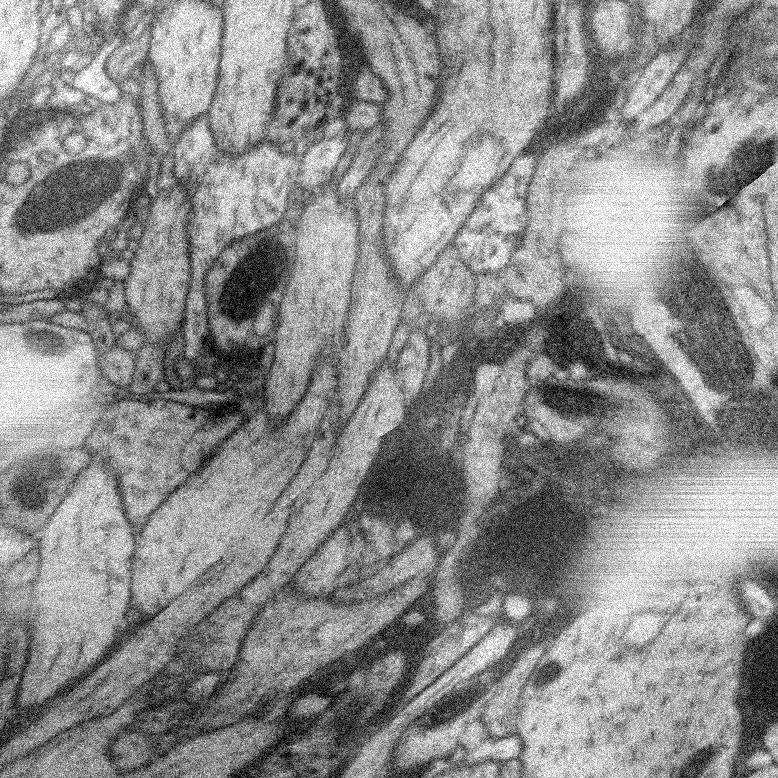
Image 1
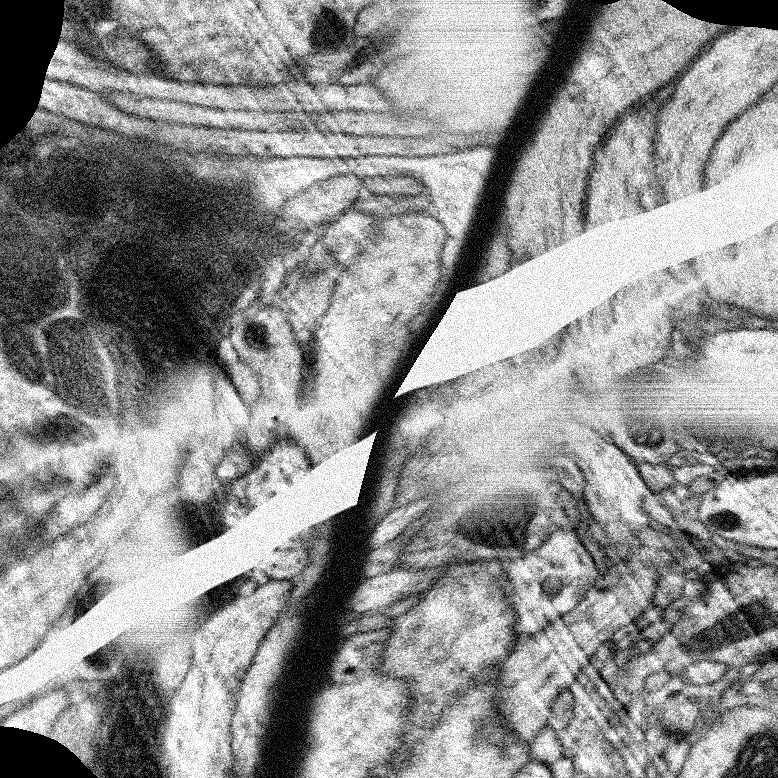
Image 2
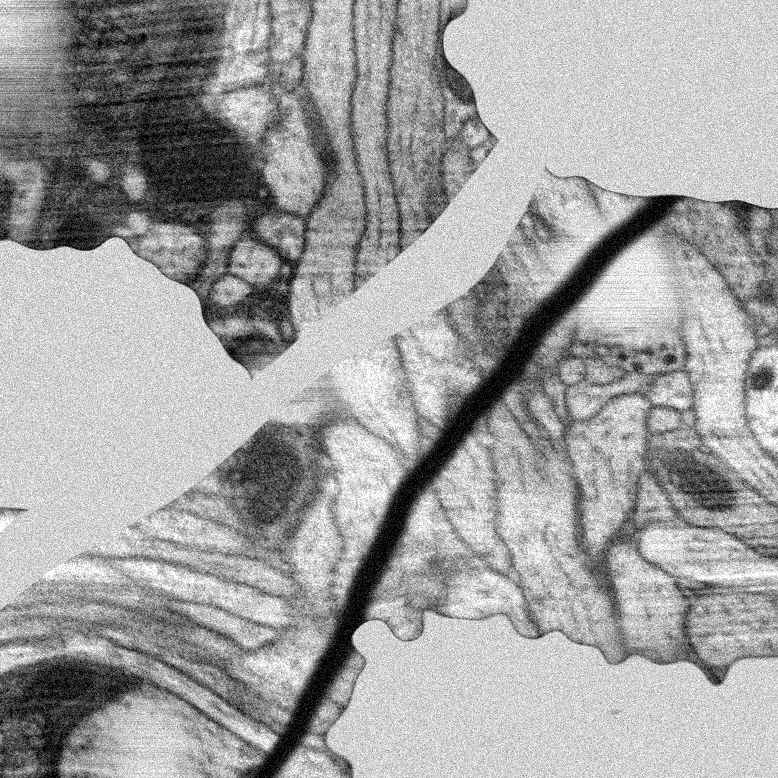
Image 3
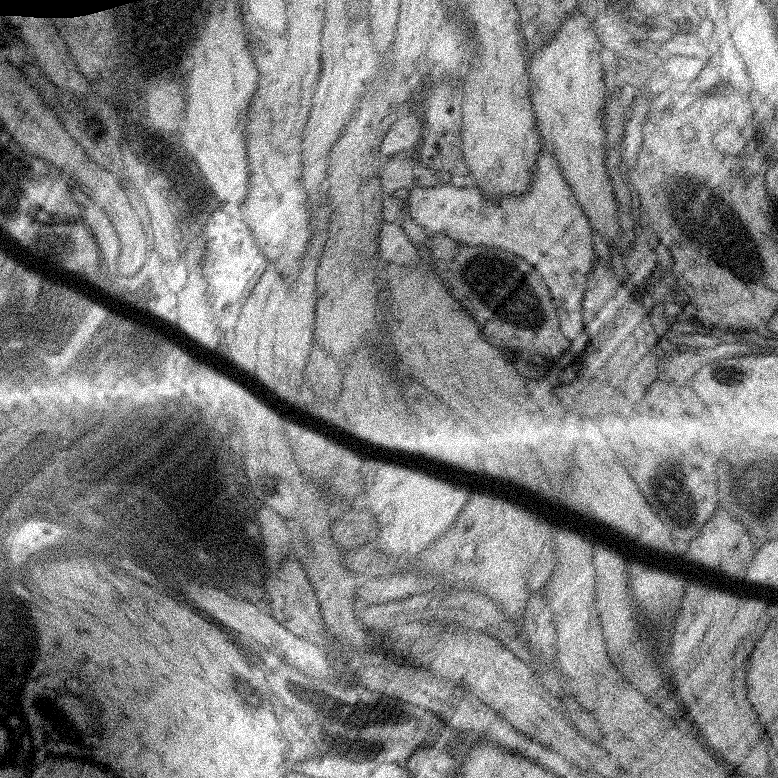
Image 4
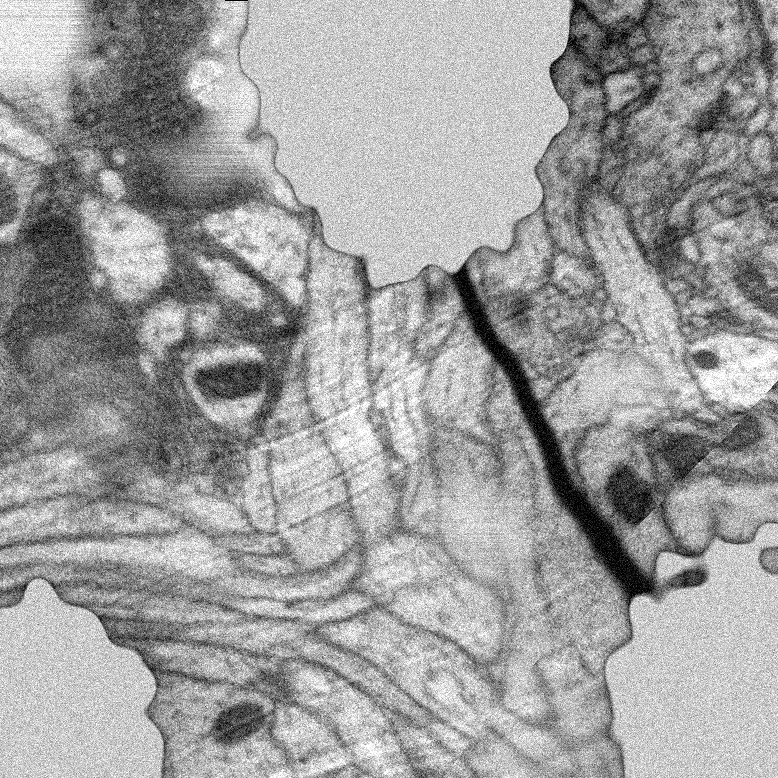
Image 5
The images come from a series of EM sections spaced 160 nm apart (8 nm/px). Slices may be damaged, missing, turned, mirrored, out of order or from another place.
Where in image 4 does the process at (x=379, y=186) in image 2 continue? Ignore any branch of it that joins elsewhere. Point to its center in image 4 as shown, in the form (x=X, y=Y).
(x=503, y=527)

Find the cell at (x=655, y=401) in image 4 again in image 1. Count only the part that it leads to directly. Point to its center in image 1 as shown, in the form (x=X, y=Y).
(x=116, y=366)

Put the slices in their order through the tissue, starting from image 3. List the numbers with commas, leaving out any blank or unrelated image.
3, 5, 2, 4, 1

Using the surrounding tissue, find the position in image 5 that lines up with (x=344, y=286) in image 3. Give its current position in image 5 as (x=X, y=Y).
(x=355, y=317)

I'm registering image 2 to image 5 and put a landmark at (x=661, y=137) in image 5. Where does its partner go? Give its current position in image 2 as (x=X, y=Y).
(x=594, y=719)

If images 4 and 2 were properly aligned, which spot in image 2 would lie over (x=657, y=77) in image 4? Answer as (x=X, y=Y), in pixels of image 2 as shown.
(x=605, y=744)

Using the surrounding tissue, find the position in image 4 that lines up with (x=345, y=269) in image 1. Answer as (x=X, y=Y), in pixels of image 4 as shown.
(x=382, y=294)

